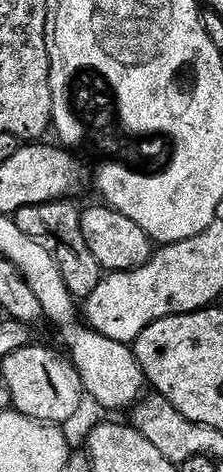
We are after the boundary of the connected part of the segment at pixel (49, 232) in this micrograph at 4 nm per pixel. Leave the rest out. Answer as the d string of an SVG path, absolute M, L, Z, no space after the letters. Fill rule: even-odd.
M59 199L55 203L35 205L32 213L24 216L26 219L23 219L21 228L27 237L39 241L39 245L43 245L43 249L55 257L55 265L59 265L59 273L63 273L63 281L74 300L84 301L95 293L95 289L99 289L103 272L99 261L95 261L95 253L91 253L91 249L87 249L87 241L83 241L82 208L75 204L68 199Z

